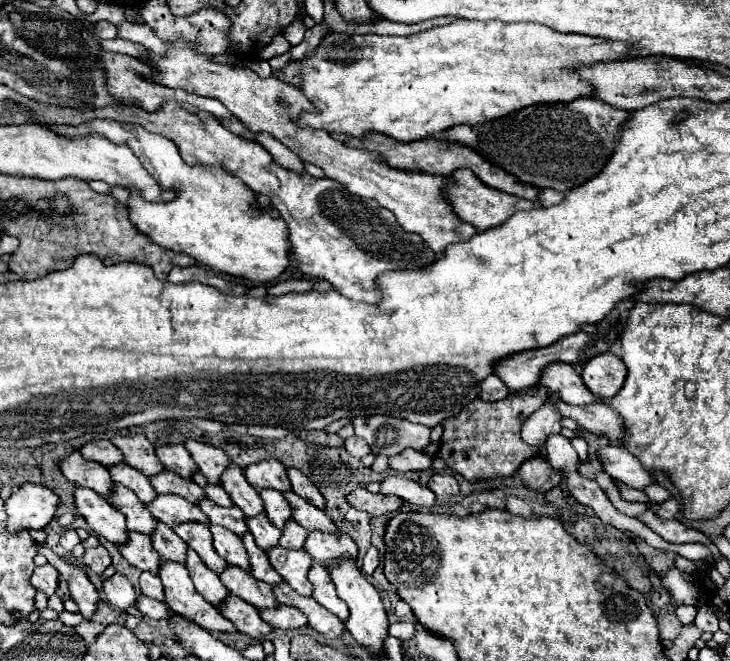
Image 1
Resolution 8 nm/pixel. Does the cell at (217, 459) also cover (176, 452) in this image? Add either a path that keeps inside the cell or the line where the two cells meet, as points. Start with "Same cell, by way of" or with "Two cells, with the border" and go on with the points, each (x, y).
Two cells, with the border (184, 444), (199, 470)

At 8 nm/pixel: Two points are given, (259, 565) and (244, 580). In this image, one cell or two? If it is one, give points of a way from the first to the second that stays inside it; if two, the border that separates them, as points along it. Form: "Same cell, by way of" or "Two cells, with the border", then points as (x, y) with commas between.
Two cells, with the border (249, 570), (252, 572), (252, 575), (254, 575), (256, 579), (259, 579), (261, 582), (267, 583), (269, 586), (272, 586)

